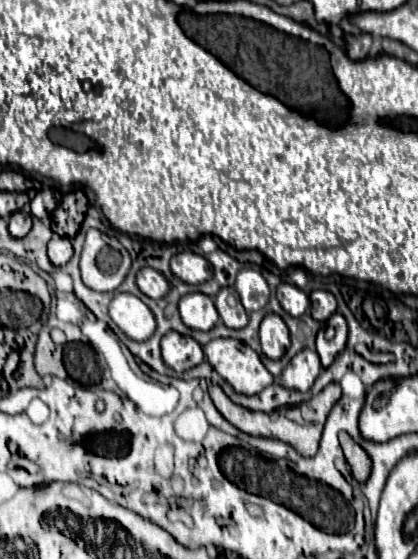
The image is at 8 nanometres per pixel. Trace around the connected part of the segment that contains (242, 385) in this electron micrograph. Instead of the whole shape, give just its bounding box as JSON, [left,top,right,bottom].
[204,338,272,394]

